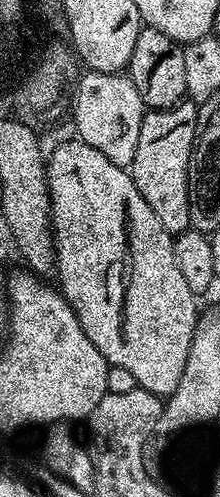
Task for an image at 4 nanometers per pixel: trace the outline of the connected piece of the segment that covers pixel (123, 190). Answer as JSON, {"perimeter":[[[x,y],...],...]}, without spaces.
{"perimeter":[[[72,138],[66,144],[61,144],[47,156],[47,171],[49,174],[49,201],[53,207],[51,223],[53,225],[53,246],[57,250],[57,267],[55,277],[61,285],[59,291],[65,297],[66,302],[73,308],[81,328],[91,338],[95,350],[103,354],[106,364],[110,366],[123,366],[135,378],[139,388],[146,388],[151,395],[158,398],[168,398],[179,386],[179,380],[183,378],[184,367],[187,366],[187,358],[191,350],[191,338],[197,329],[199,311],[197,312],[198,297],[187,286],[183,274],[175,262],[175,250],[173,249],[174,237],[167,230],[163,230],[159,218],[155,218],[155,210],[147,206],[143,194],[135,186],[132,175],[126,169],[115,166],[115,162],[107,162],[99,150],[84,144],[79,138]]]}

